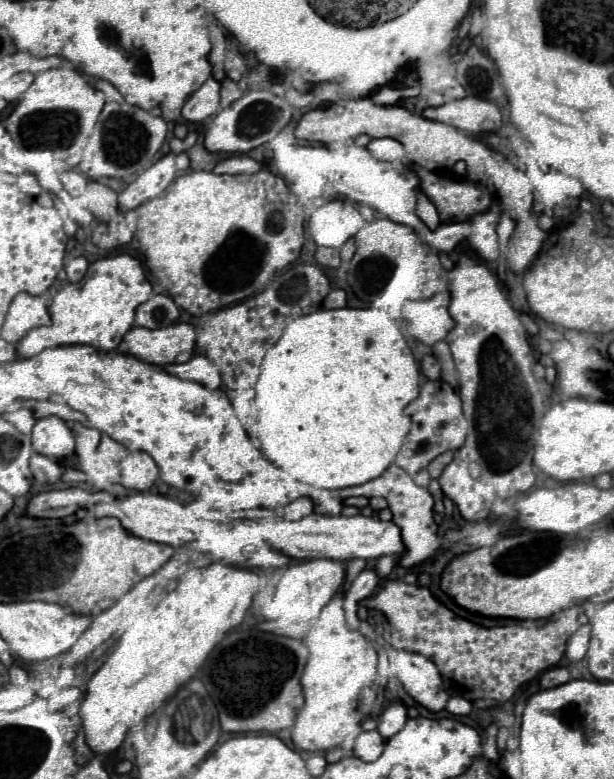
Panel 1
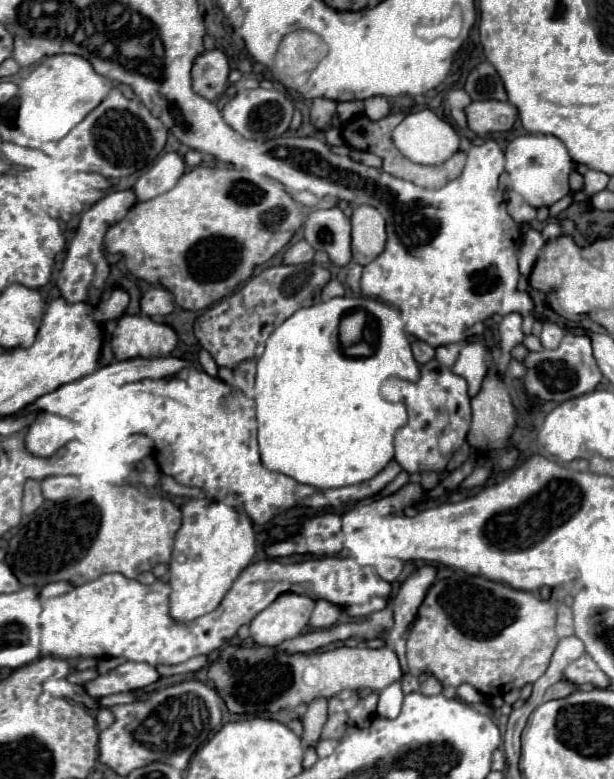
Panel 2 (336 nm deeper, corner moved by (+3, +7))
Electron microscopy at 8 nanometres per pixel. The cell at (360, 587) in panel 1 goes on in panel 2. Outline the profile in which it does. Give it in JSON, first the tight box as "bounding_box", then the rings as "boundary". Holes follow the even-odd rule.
{"bounding_box":[311,601,343,629],"boundary":[[[317,601],[317,607],[311,615],[311,627],[315,629],[327,629],[327,627],[333,627],[339,619],[339,615],[343,613],[343,607],[341,605],[335,605],[331,601]]]}

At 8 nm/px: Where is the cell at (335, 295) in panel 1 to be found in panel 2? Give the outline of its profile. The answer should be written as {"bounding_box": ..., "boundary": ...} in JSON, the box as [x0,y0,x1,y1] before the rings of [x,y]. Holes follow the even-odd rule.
{"bounding_box":[323,281,345,301],"boundary":[[[329,281],[325,287],[323,287],[323,301],[329,301],[331,297],[341,297],[345,295],[345,287],[339,283],[339,281]]]}

